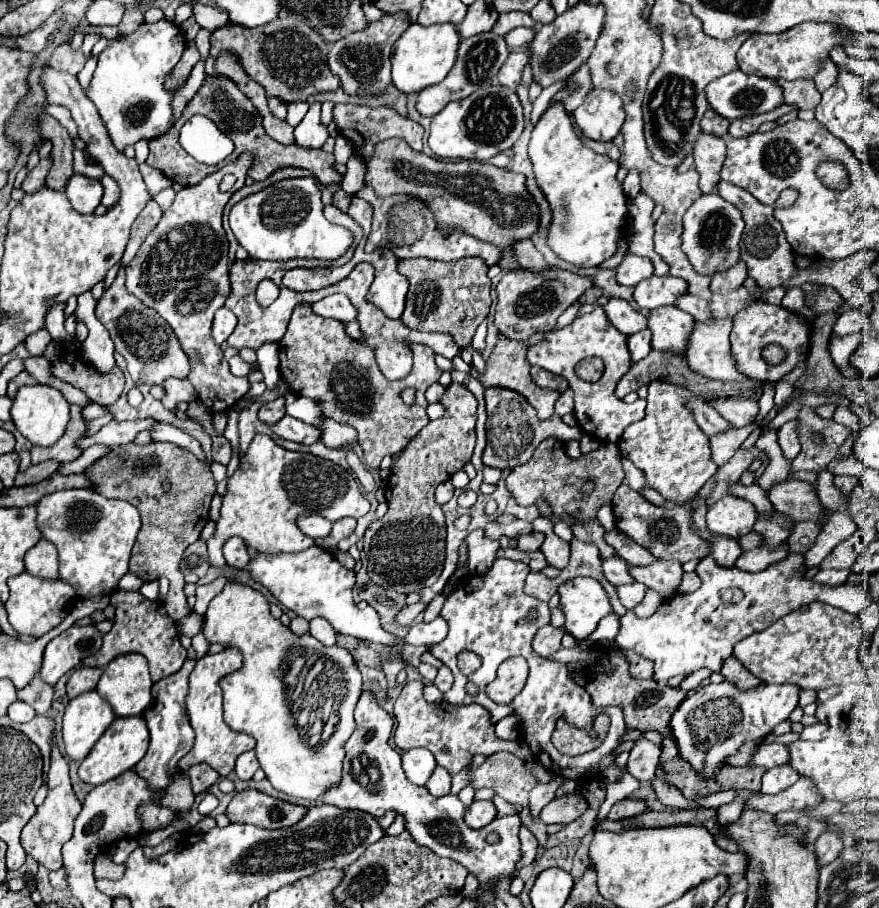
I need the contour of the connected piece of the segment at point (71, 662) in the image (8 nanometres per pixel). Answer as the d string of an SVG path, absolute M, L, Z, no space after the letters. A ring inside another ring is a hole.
M70 627L68 631L54 637L44 651L44 667L40 677L56 685L56 681L66 675L70 669L78 667L84 657L96 653L102 647L102 633L94 627Z

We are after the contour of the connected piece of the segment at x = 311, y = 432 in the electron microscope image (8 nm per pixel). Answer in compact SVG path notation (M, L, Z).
M284 415L278 423L274 423L272 431L288 441L296 441L296 443L304 443L304 445L312 445L320 439L320 431L312 425L306 425L294 417Z

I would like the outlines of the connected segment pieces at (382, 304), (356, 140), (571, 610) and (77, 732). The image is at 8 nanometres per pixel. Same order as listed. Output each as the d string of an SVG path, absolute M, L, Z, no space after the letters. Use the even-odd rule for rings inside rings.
M378 249L368 253L364 261L372 263L376 269L376 277L366 293L366 299L386 317L398 319L404 311L404 299L408 291L408 279L398 273L398 259L390 249Z
M336 103L334 105L334 123L336 123L336 129L338 133L350 141L350 145L354 147L356 155L362 157L364 161L370 161L372 157L372 151L374 151L374 145L378 141L384 141L384 137L402 137L414 151L422 151L422 135L424 135L424 129L398 115L396 111L388 109L388 107L368 107L368 105L352 105L352 103ZM360 151L360 153L358 153Z
M576 577L576 579L570 579L570 581L562 583L558 587L558 595L560 595L562 613L566 617L566 633L570 633L578 641L586 639L590 633L594 633L600 619L606 617L608 613L612 613L610 601L608 601L602 585L594 579L590 579L590 577Z
M96 691L74 697L64 713L64 747L68 757L82 761L114 719L110 705Z

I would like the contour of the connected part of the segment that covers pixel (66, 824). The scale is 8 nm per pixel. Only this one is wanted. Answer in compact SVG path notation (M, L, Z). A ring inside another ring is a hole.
M52 737L52 753L50 753L50 771L48 771L48 795L46 801L36 809L34 817L26 823L26 827L22 829L20 835L20 843L24 847L24 851L34 857L40 865L44 865L50 871L62 869L62 845L72 837L72 827L74 827L74 819L80 813L82 805L76 799L72 785L70 785L70 777L68 777L68 761L64 761L62 753L58 751L56 739Z

